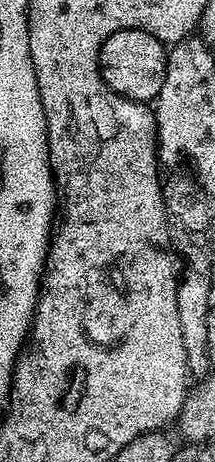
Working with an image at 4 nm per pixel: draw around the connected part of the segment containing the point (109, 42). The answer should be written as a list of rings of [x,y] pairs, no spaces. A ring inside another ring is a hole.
[[[122,28],[105,38],[99,51],[99,73],[109,90],[130,100],[153,102],[161,94],[165,82],[168,51],[168,45],[153,38],[153,34],[136,28]]]

